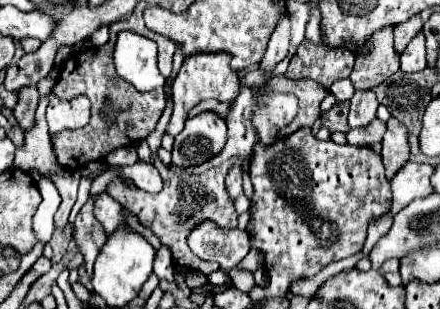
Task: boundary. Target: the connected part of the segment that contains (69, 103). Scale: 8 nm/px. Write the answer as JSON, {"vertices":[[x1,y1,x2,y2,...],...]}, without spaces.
{"vertices":[[49,92,49,106,47,106,47,122,49,132,59,132,65,128,81,128,90,119,90,101,80,95,73,100,57,100,55,92]]}

